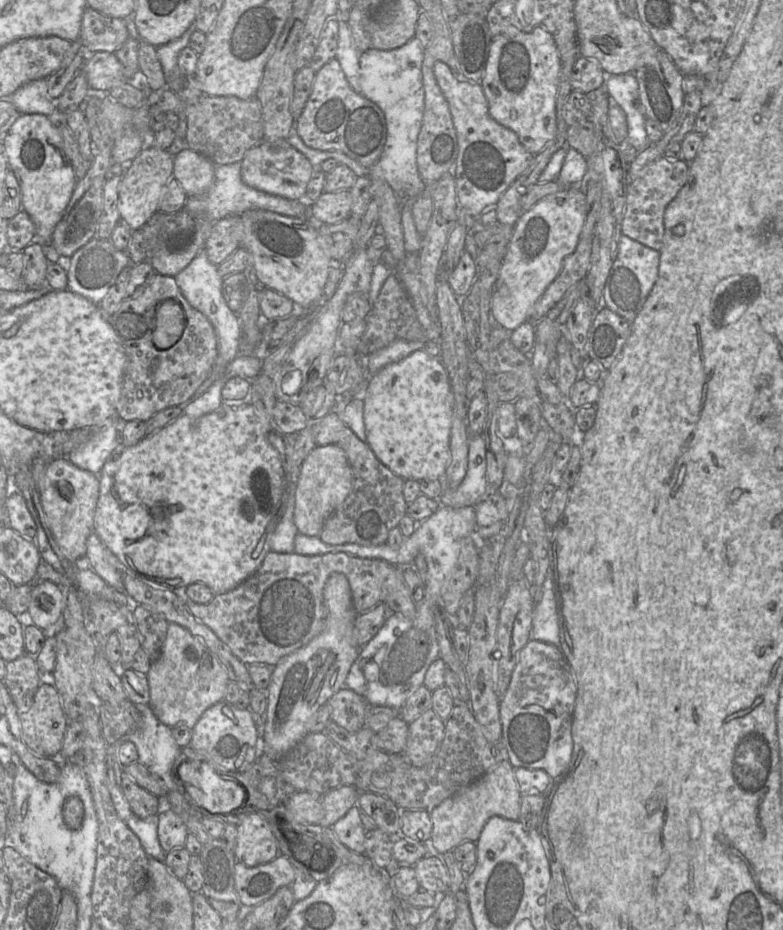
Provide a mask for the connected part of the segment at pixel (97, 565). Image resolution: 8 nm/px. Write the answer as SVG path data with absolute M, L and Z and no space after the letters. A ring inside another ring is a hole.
M94 532L87 539L87 552L85 556L86 561L77 560L72 562L73 573L79 573L90 568L109 586L125 592L123 583L125 566Z

